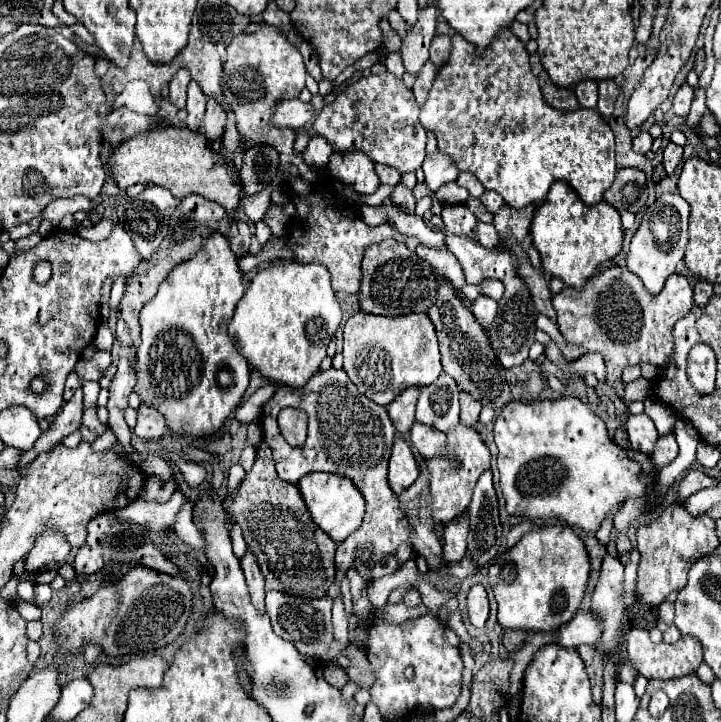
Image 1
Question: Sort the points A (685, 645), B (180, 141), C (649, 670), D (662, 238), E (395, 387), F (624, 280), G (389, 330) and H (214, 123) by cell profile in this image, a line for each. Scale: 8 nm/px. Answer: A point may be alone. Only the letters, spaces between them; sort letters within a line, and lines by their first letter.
A C
B
D
E G
F
H

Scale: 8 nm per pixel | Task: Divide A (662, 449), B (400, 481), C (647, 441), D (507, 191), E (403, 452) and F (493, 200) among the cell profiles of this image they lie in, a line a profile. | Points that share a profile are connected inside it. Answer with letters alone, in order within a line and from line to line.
A
B E
C
D
F

